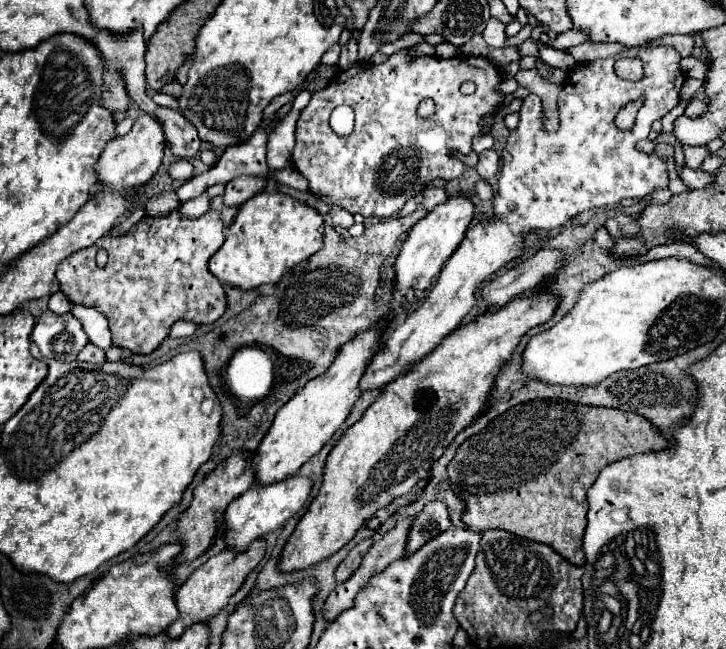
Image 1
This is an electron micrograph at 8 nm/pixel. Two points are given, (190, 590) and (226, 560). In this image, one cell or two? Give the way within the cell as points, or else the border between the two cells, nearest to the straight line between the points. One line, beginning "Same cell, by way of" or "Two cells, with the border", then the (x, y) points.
Same cell, by way of (208, 578)

